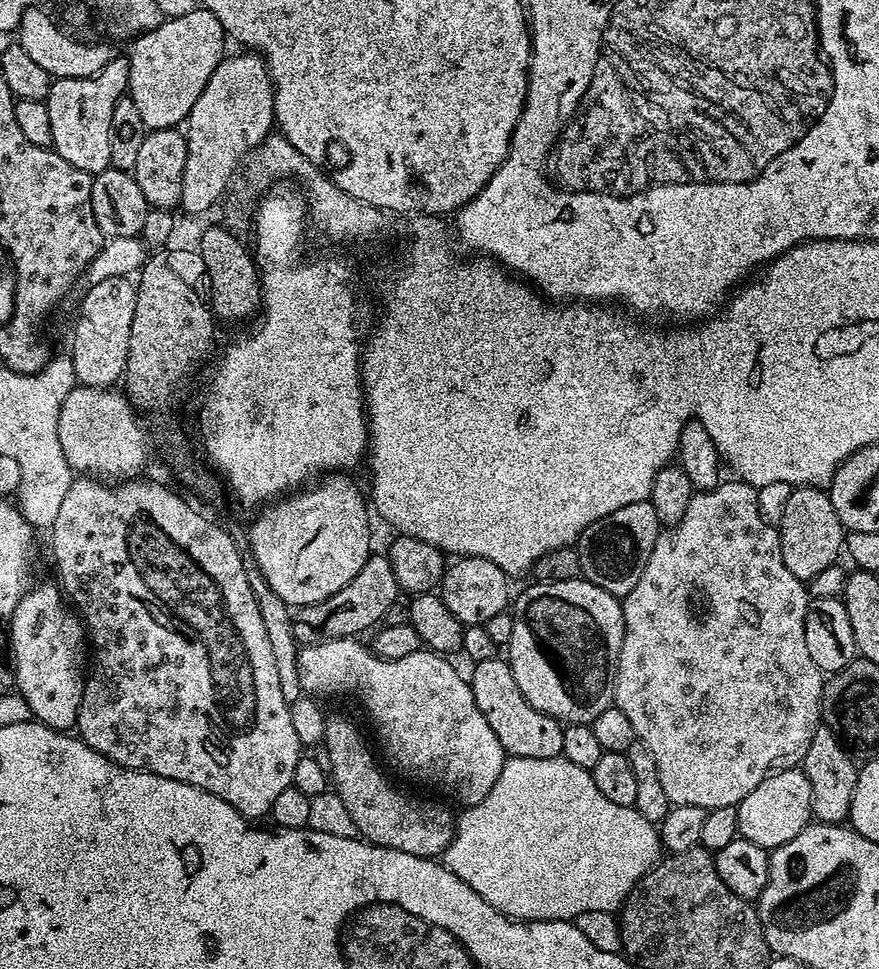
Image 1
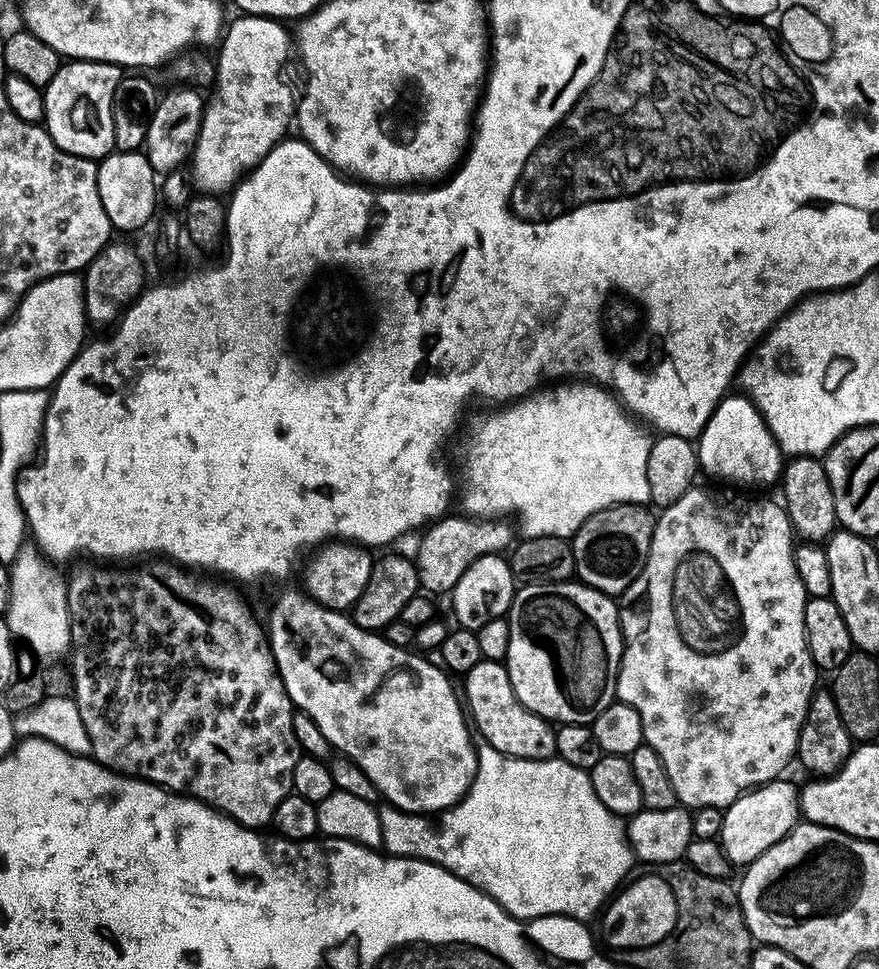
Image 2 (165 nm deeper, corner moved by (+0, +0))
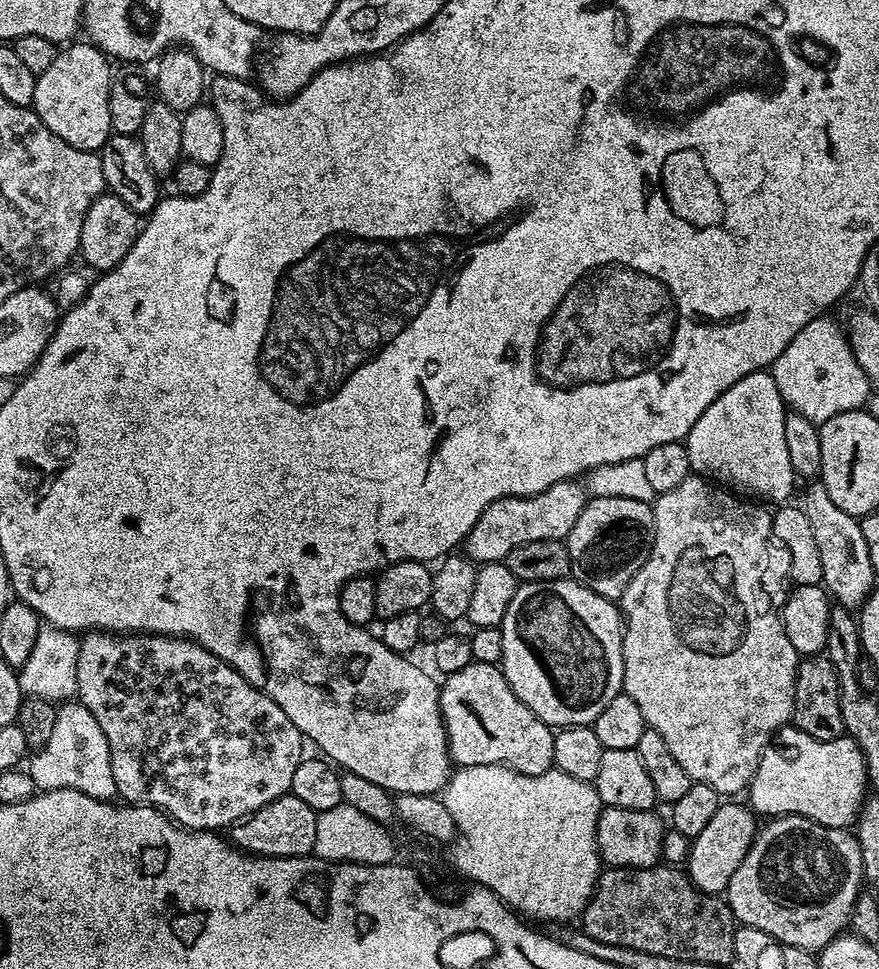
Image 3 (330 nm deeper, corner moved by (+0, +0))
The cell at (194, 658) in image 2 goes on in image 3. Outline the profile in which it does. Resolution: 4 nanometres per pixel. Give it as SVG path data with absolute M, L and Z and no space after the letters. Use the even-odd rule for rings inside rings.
M87 633L78 650L76 696L94 714L110 742L116 796L129 804L157 808L193 832L231 829L274 798L289 795L294 770L306 756L305 737L286 718L282 706L187 636Z

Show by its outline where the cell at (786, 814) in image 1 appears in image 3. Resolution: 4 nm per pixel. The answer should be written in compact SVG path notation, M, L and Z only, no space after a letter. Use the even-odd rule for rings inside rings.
M736 802L721 803L714 818L710 818L709 824L702 829L702 834L691 837L690 840L686 871L692 883L704 892L727 893L730 878L734 878L734 870L738 870L742 858L746 858L756 838L758 823L756 824L757 817L751 807L743 803L742 805L732 803Z

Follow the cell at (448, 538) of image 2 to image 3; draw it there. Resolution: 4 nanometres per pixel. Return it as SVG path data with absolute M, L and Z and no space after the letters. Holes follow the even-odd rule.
M579 479L563 480L536 496L507 496L498 502L490 502L478 518L463 542L462 552L473 564L498 564L514 546L526 546L526 542L543 540L567 541L578 514L582 514L585 504L590 499L585 485Z

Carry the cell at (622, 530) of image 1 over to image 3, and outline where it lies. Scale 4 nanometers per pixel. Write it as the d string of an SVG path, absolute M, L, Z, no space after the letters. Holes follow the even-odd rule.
M592 496L585 504L582 514L578 514L578 522L574 522L574 530L570 530L566 541L572 563L571 579L594 590L594 594L598 594L602 598L613 602L619 601L630 578L634 578L634 574L638 574L638 570L642 570L646 558L650 558L655 533L656 527L651 503L638 502L634 498Z

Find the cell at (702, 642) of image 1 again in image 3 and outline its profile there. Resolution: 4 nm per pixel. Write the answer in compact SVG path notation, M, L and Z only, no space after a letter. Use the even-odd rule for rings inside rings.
M689 474L679 486L674 486L674 490L666 490L657 495L652 504L652 513L654 514L654 526L656 533L654 534L654 546L650 550L650 558L646 558L646 562L642 566L642 570L638 570L638 574L634 574L634 578L630 578L630 582L626 586L626 590L620 596L618 607L622 613L622 627L624 629L624 641L622 642L622 658L624 659L624 686L623 695L634 698L634 702L638 706L638 710L642 710L642 718L645 725L654 730L658 730L658 734L662 734L662 739L666 741L666 746L670 749L670 754L674 754L674 759L678 761L678 766L682 766L682 770L686 770L686 774L690 774L690 778L697 784L705 784L719 792L721 797L732 798L735 792L743 793L747 789L748 783L754 778L754 774L758 770L758 762L762 758L765 748L768 747L773 736L785 727L791 721L792 711L794 710L794 686L796 685L796 667L801 662L801 657L796 655L794 646L790 646L790 638L786 638L784 627L782 626L782 618L780 610L784 607L784 598L786 589L789 587L788 566L786 563L786 553L776 536L772 532L772 512L767 507L761 506L759 503L753 502L748 498L741 498L739 495L733 494L731 491L725 490L723 487L717 486L715 483L709 482L705 477L695 474Z

